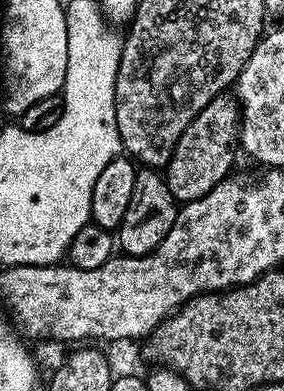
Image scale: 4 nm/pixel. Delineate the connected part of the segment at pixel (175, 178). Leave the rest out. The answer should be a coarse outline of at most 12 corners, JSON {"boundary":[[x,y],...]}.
{"boundary":[[211,101],[164,168],[179,204],[234,167],[240,107]]}

